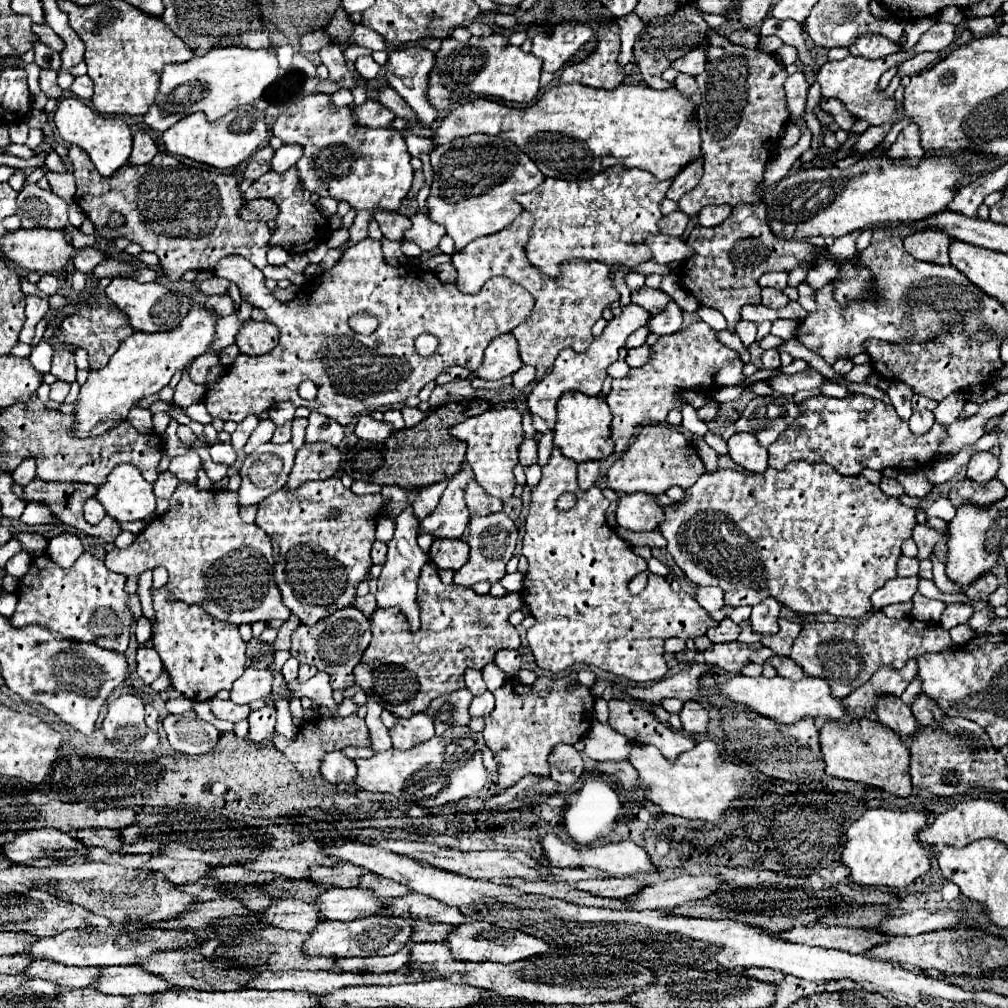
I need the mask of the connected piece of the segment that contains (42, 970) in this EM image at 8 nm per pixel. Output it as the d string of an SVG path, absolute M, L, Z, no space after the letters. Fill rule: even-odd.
M35 960L25 970L25 974L31 978L51 980L55 984L69 986L69 988L85 988L99 980L101 968L97 968L97 966L79 968L79 966L65 966L65 964L53 962L53 960Z

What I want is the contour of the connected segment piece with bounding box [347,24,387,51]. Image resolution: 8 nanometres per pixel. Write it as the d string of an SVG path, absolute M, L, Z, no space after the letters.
M361 24L355 25L353 34L347 44L358 44L360 46L372 49L372 51L386 51L387 46L383 37Z

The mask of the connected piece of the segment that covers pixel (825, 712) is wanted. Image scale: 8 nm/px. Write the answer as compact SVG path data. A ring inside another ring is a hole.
M735 676L727 684L719 686L723 694L727 694L735 704L745 704L755 712L779 720L783 724L793 724L799 718L825 718L825 720L841 720L847 716L847 708L843 706L843 698L831 694L829 684L817 676L805 676L801 680L789 680L781 676L765 678L749 678L749 676Z

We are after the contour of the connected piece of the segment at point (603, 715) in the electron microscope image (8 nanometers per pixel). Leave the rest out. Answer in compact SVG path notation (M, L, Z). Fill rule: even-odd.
M598 698L595 700L594 715L599 722L601 723L608 722L609 710L608 702L606 700L602 698Z

